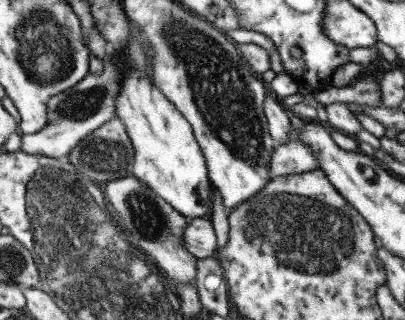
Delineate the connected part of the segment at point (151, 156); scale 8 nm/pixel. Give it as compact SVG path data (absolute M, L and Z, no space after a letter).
M119 59L120 66L120 92L116 97L116 117L122 121L122 124L125 126L126 135L129 136L131 145L134 149L134 162L133 162L133 171L132 175L135 176L143 185L149 187L153 191L157 192L157 195L160 195L165 201L173 207L174 211L177 211L180 215L183 215L187 219L197 219L197 217L207 218L211 215L213 211L212 199L211 199L211 190L213 189L213 184L210 182L210 179L207 175L207 164L202 154L200 145L195 139L192 125L185 119L184 115L181 115L181 112L163 95L163 92L148 78L146 73L143 73L141 70L138 70L135 66L131 66L131 59L129 59L129 66L127 64L121 64L121 59Z

